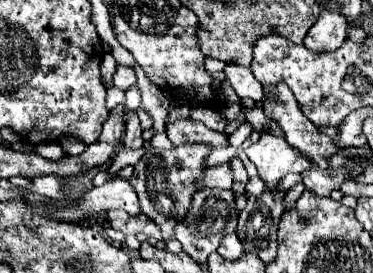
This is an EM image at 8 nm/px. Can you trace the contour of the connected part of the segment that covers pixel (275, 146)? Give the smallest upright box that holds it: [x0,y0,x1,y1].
[245,131,311,189]

